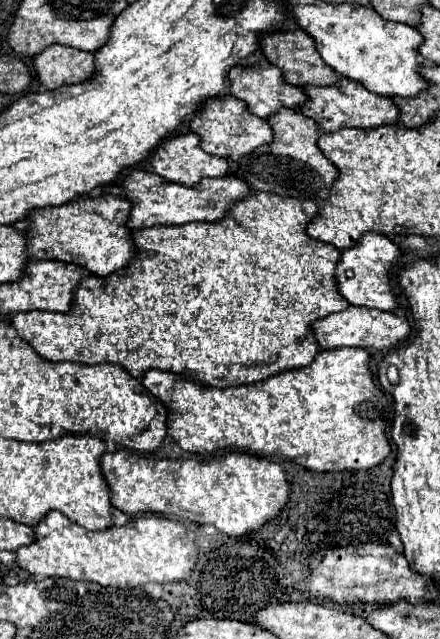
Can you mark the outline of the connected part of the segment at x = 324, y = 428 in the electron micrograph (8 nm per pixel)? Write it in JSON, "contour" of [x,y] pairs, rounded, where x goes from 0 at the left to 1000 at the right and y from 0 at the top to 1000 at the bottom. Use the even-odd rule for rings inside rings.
{"contour":[[[827,545],[732,548],[695,576],[636,582],[582,601],[555,601],[509,610],[423,595],[395,582],[373,579],[332,582],[323,588],[323,601],[341,610],[341,617],[350,617],[382,635],[382,679],[423,707],[482,710],[491,704],[545,704],[623,717],[625,721],[641,715],[718,739],[836,736],[864,726],[886,710],[886,692],[873,676],[877,626],[850,598],[850,588],[841,582],[841,554]]]}

